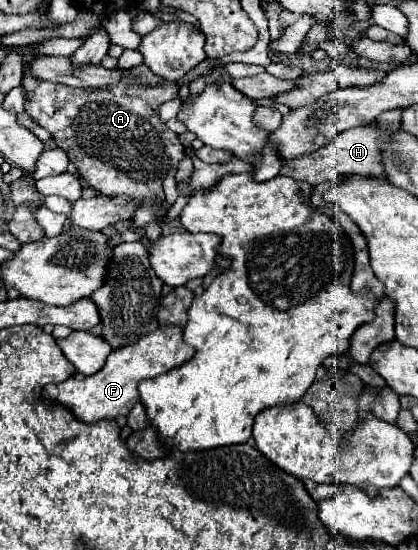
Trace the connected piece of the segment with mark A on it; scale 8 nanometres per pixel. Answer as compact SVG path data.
M28 73L24 75L22 85L28 91L28 103L26 103L26 113L38 121L40 127L52 133L54 141L58 143L60 149L64 149L70 157L70 161L76 165L80 177L96 189L100 195L106 197L118 197L126 195L132 197L138 203L138 209L134 211L134 217L130 219L134 229L144 229L150 221L162 223L164 219L158 219L158 211L164 205L164 189L162 183L166 177L176 175L178 163L184 159L184 145L180 143L178 135L170 131L158 115L158 107L170 99L178 97L178 85L176 82L164 80L164 85L148 87L138 81L128 81L118 83L112 87L100 87L100 89L74 89L66 87L62 83L50 83L50 81L38 81L30 77Z

